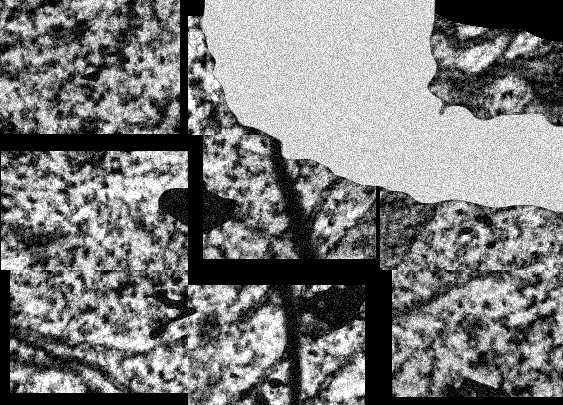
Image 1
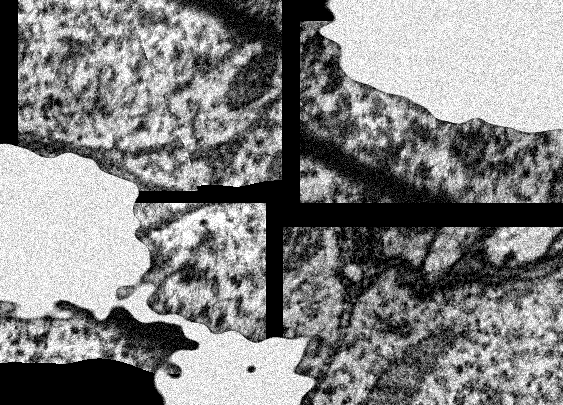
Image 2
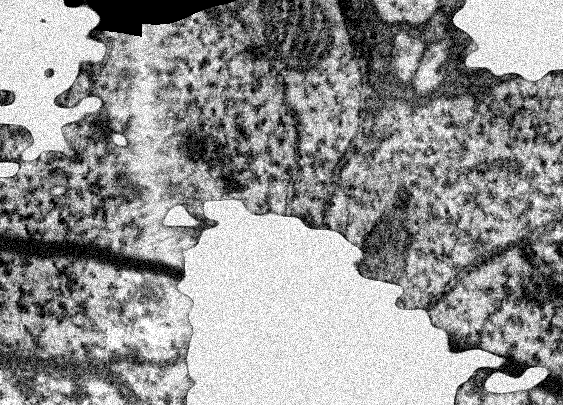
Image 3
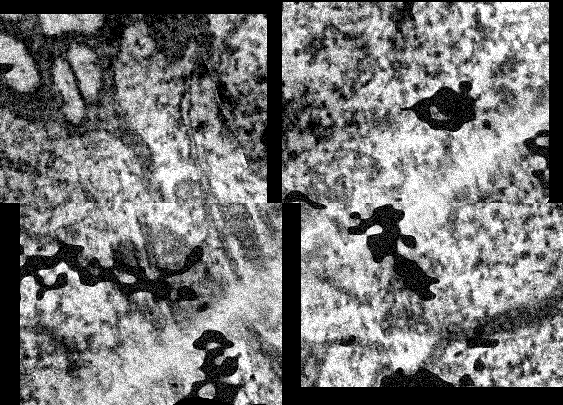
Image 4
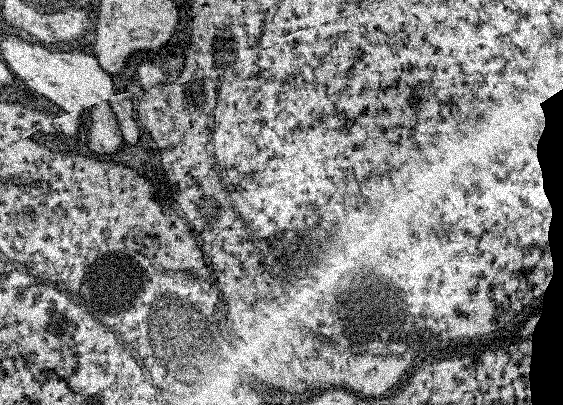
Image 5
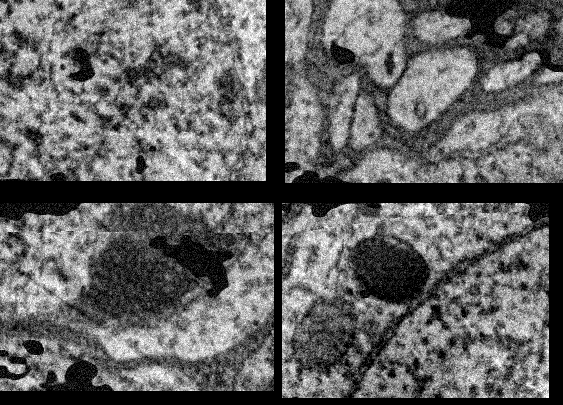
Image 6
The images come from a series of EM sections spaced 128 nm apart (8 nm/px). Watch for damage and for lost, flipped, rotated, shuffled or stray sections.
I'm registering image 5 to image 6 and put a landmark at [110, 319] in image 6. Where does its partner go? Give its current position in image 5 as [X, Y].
[387, 340]

